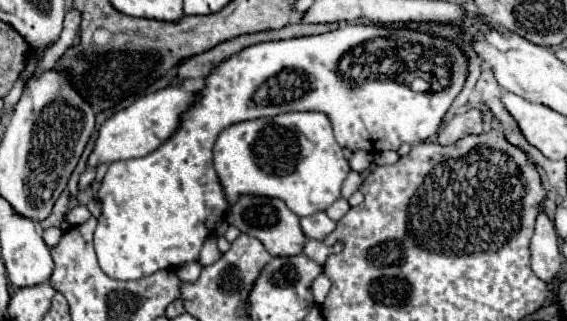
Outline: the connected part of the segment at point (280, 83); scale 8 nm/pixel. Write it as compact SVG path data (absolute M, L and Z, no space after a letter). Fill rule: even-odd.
M345 25L325 35L269 41L241 49L219 65L213 65L203 89L199 91L199 99L187 107L179 119L177 131L159 149L139 159L115 161L109 165L97 193L101 201L101 217L93 239L101 269L111 279L129 281L199 259L203 241L215 231L215 223L229 209L225 189L213 167L213 145L219 133L233 123L267 115L275 117L287 111L321 111L331 119L341 147L357 151L355 147L359 145L359 149L371 153L385 149L397 151L401 143L415 145L437 135L445 111L465 83L465 75L467 59L455 43L433 39L411 29L389 29L381 25ZM435 55L453 57L453 69L447 67L447 77L439 75L439 67L433 63ZM413 77L445 81L445 85L437 85L437 89L431 89L429 93L417 93L409 89L409 81L413 81Z

